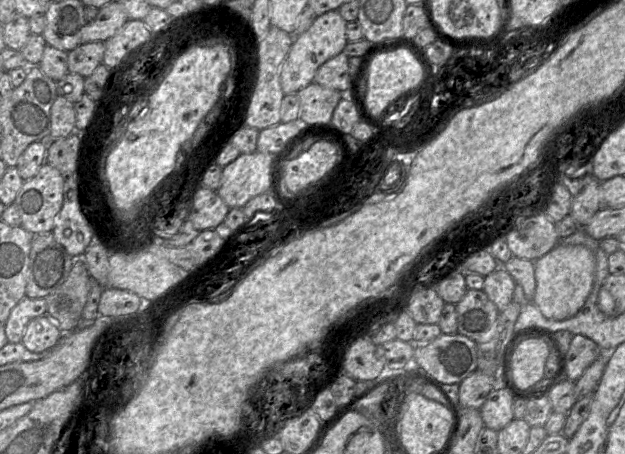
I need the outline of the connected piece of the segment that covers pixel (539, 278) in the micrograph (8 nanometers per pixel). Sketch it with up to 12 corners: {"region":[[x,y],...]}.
{"region":[[559,242],[534,261],[533,303],[573,317],[592,291],[596,258]]}

